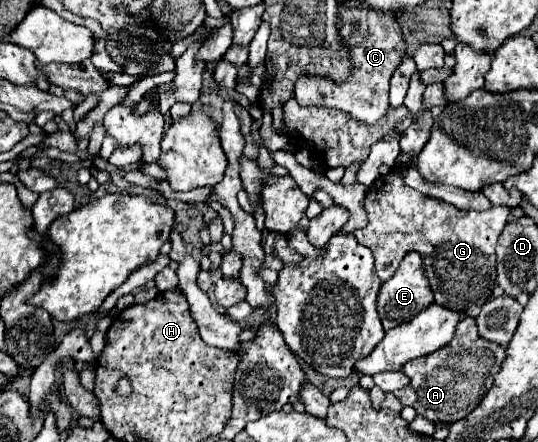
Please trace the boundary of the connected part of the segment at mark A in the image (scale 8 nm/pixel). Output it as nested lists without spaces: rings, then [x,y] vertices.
[[[463,317],[457,325],[455,337],[441,347],[439,351],[425,355],[421,359],[413,359],[401,371],[409,375],[409,387],[397,391],[397,399],[403,405],[411,405],[419,415],[439,423],[455,423],[467,417],[491,389],[495,375],[501,371],[501,365],[507,357],[507,347],[485,341],[477,331],[475,317]]]

